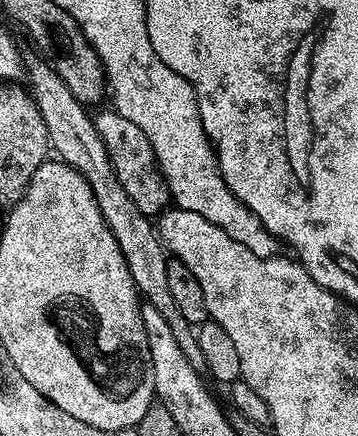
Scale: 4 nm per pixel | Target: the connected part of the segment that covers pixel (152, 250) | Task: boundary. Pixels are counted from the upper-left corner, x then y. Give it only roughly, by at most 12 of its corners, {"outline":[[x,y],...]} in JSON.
{"outline":[[39,54],[26,83],[49,148],[80,173],[141,300],[190,365],[197,328],[166,278],[170,256],[130,201],[93,116]]}

